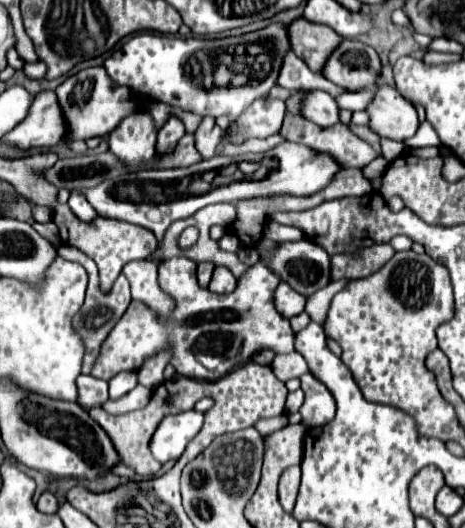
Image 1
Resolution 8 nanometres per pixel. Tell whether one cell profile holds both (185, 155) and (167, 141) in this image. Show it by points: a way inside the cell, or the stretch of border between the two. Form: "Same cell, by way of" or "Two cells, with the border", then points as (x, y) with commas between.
Two cells, with the border (157, 155), (159, 155), (159, 157), (173, 155), (173, 153), (176, 151), (177, 145), (179, 144), (179, 141), (186, 135), (186, 133)

